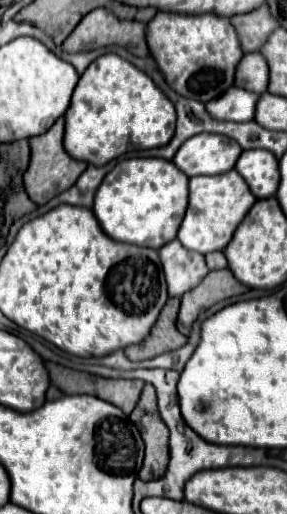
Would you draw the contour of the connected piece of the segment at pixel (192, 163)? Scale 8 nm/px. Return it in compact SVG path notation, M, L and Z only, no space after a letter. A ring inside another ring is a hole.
M199 133L181 145L173 157L173 163L187 177L219 175L235 167L241 151L243 149L225 135Z

